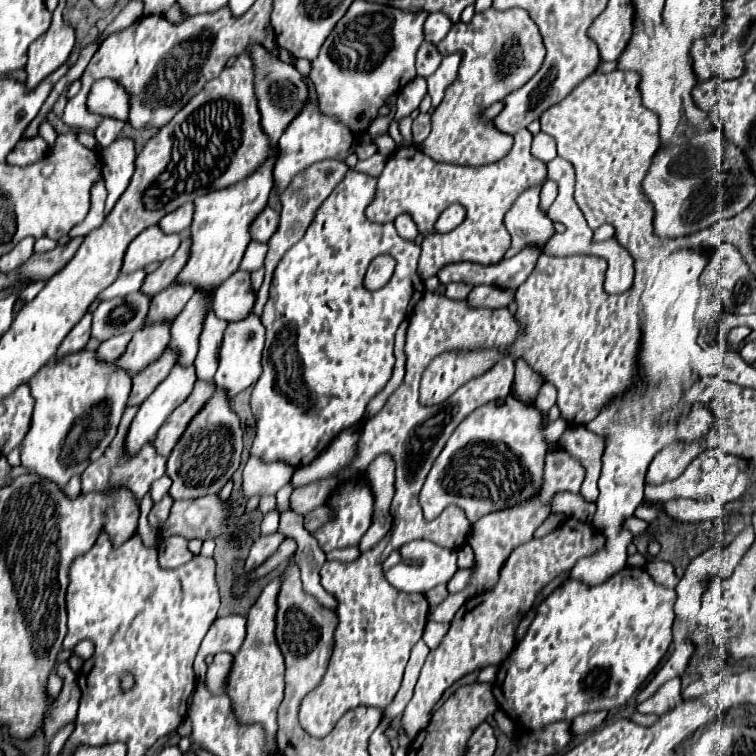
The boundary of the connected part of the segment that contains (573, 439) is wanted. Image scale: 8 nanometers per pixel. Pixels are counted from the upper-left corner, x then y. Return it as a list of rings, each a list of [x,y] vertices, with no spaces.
[[[568,426],[558,446],[582,464],[582,468],[586,470],[586,478],[582,482],[580,494],[584,496],[586,502],[596,502],[598,498],[596,484],[602,468],[600,458],[604,452],[604,440],[598,434],[590,432],[586,426]]]

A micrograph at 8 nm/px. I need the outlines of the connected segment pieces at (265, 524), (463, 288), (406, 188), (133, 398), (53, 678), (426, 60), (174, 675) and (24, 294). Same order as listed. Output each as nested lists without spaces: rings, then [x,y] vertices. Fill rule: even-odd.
[[[272,510],[272,512],[264,514],[260,528],[262,528],[262,534],[274,534],[278,530],[278,512]]]
[[[448,284],[446,286],[446,296],[452,300],[466,300],[466,296],[468,296],[468,292],[472,290],[472,286],[470,284]]]
[[[522,130],[514,136],[514,146],[508,156],[484,166],[442,164],[428,158],[418,146],[400,148],[388,158],[386,168],[378,178],[378,192],[365,210],[366,218],[382,224],[392,222],[398,214],[410,214],[414,218],[418,232],[424,236],[417,268],[422,280],[436,276],[444,264],[496,264],[510,247],[510,234],[502,224],[510,204],[514,204],[520,192],[546,178],[546,164],[530,154],[530,144],[532,134]],[[450,204],[462,204],[466,208],[466,218],[452,232],[440,234],[434,224]]]
[[[166,350],[156,362],[148,368],[132,376],[132,390],[128,396],[128,406],[140,406],[156,388],[158,384],[170,374],[172,366],[176,364],[176,356],[172,350]]]
[[[52,672],[50,678],[48,678],[48,686],[46,686],[48,700],[54,700],[60,694],[60,688],[62,688],[62,678],[56,672]]]
[[[424,42],[424,44],[418,48],[418,56],[416,56],[416,70],[418,70],[418,74],[430,76],[430,74],[436,72],[436,68],[440,66],[440,60],[442,60],[442,54],[438,52],[436,44]]]
[[[100,532],[92,550],[72,564],[70,586],[66,592],[68,634],[64,638],[64,648],[72,650],[80,640],[94,642],[94,654],[84,662],[78,676],[82,698],[72,736],[78,736],[90,746],[104,746],[110,742],[154,744],[160,736],[178,728],[178,724],[186,718],[186,704],[196,688],[192,670],[194,658],[220,608],[220,592],[214,574],[214,558],[198,554],[190,560],[190,564],[160,568],[158,550],[144,546],[138,532],[118,548],[112,546],[106,532]],[[124,674],[134,678],[134,686],[130,690],[122,690],[120,686]]]
[[[34,282],[34,284],[30,284],[30,286],[26,286],[22,292],[20,292],[20,300],[24,300],[24,302],[30,302],[32,298],[36,298],[36,294],[42,290],[46,286],[46,282]]]

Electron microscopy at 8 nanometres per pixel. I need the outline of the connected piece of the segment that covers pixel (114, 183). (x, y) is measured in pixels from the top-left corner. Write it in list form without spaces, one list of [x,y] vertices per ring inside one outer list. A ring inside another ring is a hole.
[[[122,138],[112,142],[108,148],[102,150],[102,176],[106,180],[106,190],[108,190],[108,198],[106,198],[106,208],[104,214],[108,216],[114,208],[114,204],[118,202],[118,198],[122,196],[122,192],[128,188],[130,178],[134,174],[134,142],[130,138]]]

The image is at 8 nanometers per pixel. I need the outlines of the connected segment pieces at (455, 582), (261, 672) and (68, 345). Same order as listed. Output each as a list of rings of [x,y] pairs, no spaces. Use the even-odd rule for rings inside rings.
[[[474,566],[472,568],[464,568],[464,570],[458,570],[454,574],[454,578],[448,582],[448,590],[450,594],[456,594],[456,592],[462,592],[468,584],[470,584],[470,576],[474,574]]]
[[[274,578],[260,594],[256,604],[250,608],[248,614],[248,634],[244,640],[242,650],[232,656],[226,652],[218,652],[214,656],[214,662],[208,666],[206,674],[206,688],[218,696],[226,694],[232,700],[232,708],[236,712],[236,718],[242,724],[262,724],[264,730],[270,736],[270,748],[276,750],[276,710],[284,696],[284,658],[276,644],[275,637],[275,616],[276,616],[276,592],[280,588],[280,578]],[[234,660],[234,666],[232,666]],[[232,668],[232,672],[230,672]],[[230,678],[230,682],[228,682]]]
[[[88,312],[88,314],[70,330],[70,334],[62,340],[62,344],[60,344],[60,348],[58,348],[58,352],[56,352],[54,358],[60,360],[60,356],[80,352],[80,350],[86,346],[88,338],[90,338],[90,324],[92,324],[92,314]]]

